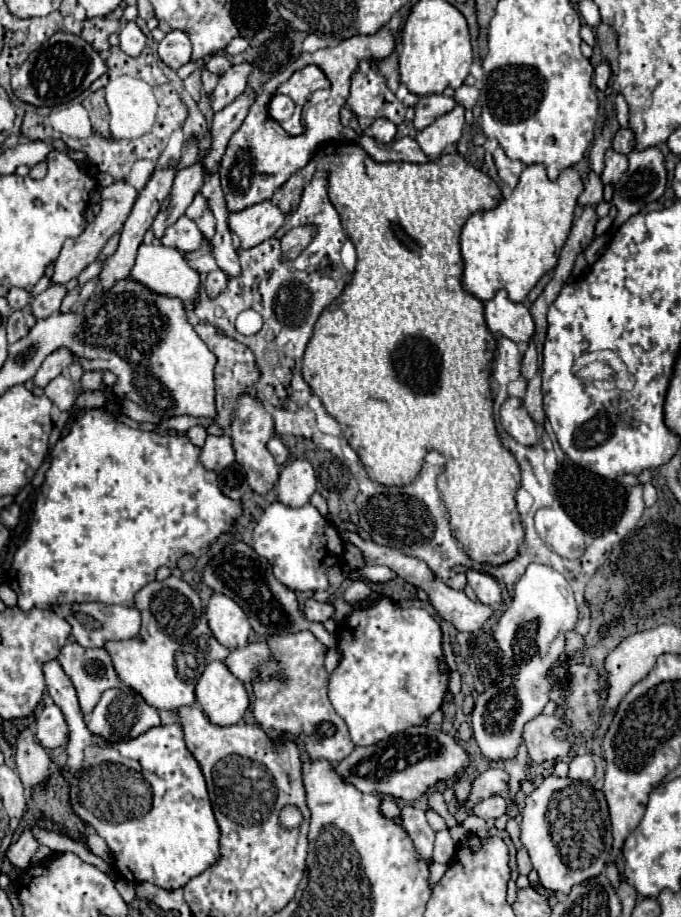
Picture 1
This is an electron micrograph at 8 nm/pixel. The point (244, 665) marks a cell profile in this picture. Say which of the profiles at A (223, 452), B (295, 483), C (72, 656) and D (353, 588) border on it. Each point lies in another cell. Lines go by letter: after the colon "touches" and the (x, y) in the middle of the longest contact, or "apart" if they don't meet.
A: apart
B: apart
C: apart
D: apart

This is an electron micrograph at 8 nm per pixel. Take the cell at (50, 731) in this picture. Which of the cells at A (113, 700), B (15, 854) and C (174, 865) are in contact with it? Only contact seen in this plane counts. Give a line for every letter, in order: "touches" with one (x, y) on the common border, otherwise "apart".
A: apart
B: apart
C: touches (63, 717)

